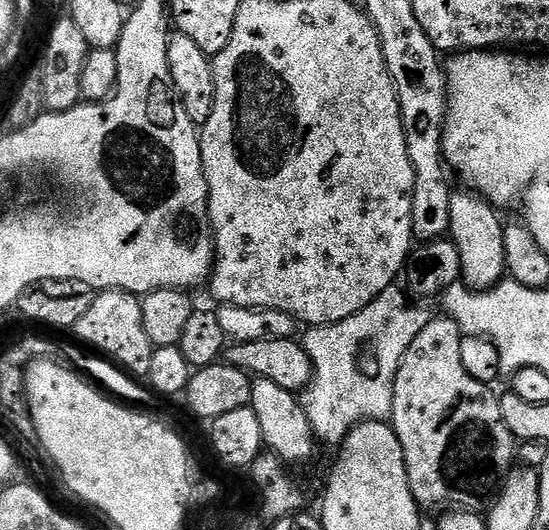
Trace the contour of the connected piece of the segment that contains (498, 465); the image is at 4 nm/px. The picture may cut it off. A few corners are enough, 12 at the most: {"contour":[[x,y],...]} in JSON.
{"contour":[[429,317],[390,425],[417,506],[484,512],[518,440]]}

